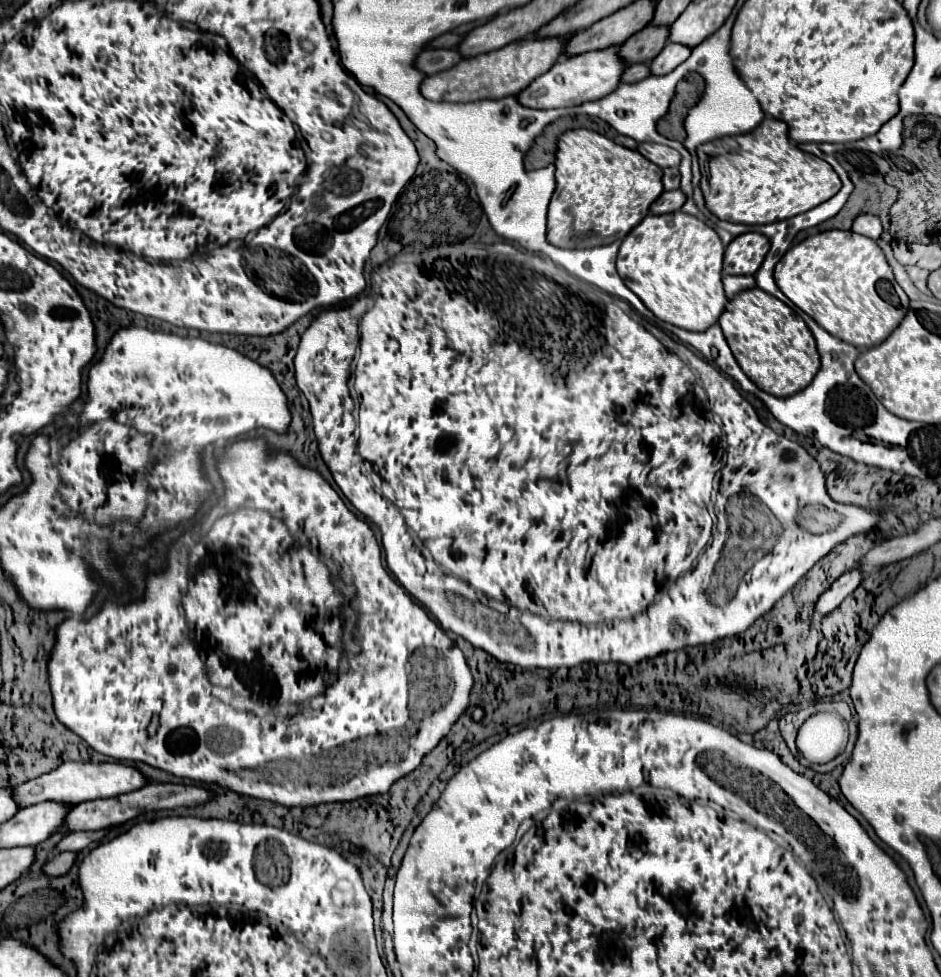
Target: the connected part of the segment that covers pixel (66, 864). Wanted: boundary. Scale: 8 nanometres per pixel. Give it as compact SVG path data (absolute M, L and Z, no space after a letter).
M53 854L53 858L47 860L47 864L43 866L43 872L53 878L63 876L71 868L71 864L75 862L75 856L77 854Z

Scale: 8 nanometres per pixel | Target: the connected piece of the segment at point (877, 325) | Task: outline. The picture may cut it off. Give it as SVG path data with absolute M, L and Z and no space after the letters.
M827 230L813 238L803 240L795 248L787 250L785 256L775 266L775 282L779 290L805 314L809 314L821 328L825 328L829 334L841 338L843 342L849 342L857 348L871 348L875 344L881 344L893 328L899 326L907 310L903 306L893 306L889 298L883 298L879 294L879 284L895 284L893 272L885 260L883 250L875 244L875 240L867 236L853 234L851 230Z

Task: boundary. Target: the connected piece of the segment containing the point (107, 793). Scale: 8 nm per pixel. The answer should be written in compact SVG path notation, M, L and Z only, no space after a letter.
M65 762L61 764L57 770L47 772L35 780L29 780L21 786L13 788L13 800L17 802L19 808L27 808L39 802L61 802L61 804L69 804L69 806L77 806L81 802L87 800L95 800L95 798L113 798L113 794L125 794L131 790L139 790L141 786L145 786L145 778L131 766L123 766L123 764L83 764L83 762Z

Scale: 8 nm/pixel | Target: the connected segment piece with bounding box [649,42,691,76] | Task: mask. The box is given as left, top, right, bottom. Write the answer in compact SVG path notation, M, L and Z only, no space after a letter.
M667 42L665 48L663 48L663 50L653 58L653 62L649 64L649 70L651 70L651 74L655 74L655 76L669 74L669 72L675 70L681 62L685 62L689 54L691 54L691 48L681 46L681 44Z

